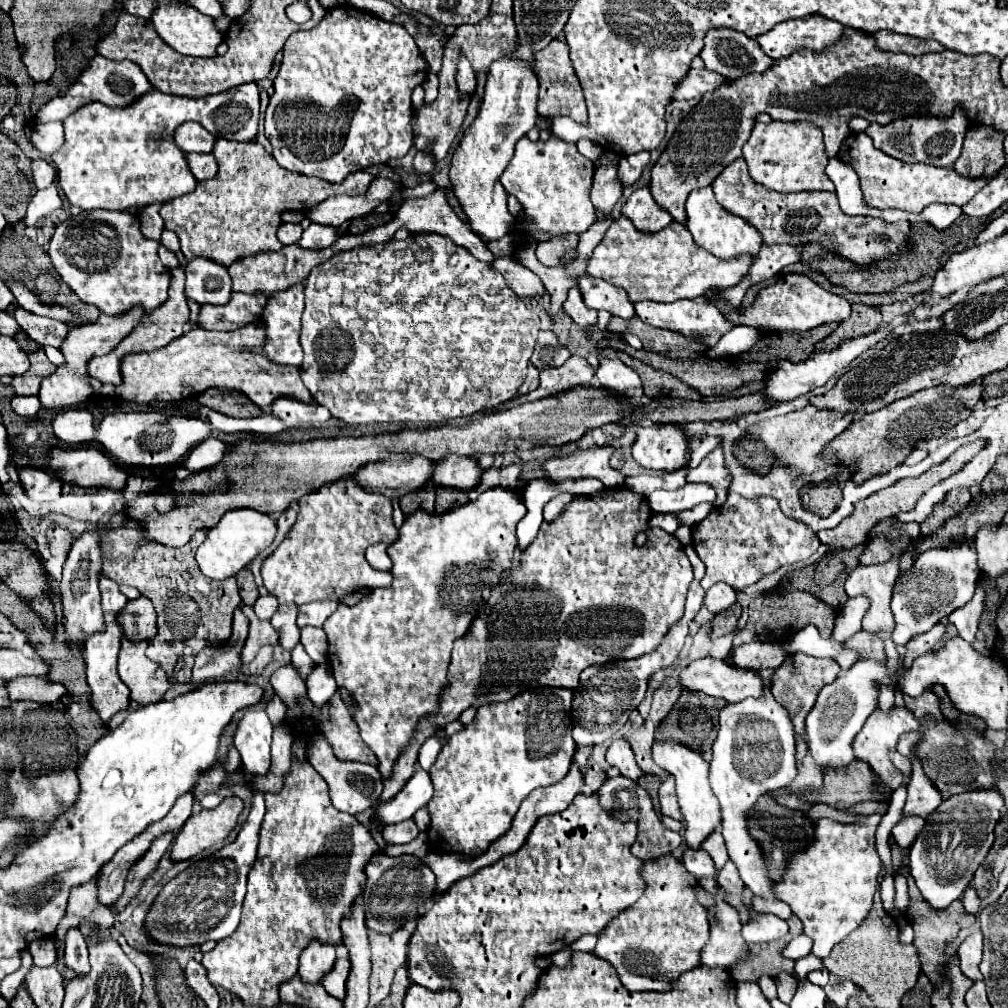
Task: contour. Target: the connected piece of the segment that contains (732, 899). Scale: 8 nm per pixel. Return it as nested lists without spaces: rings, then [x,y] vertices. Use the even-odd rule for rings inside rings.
[[[731,861],[719,871],[717,883],[719,883],[719,887],[727,893],[727,903],[731,903],[733,907],[737,907],[739,919],[741,919],[741,923],[745,925],[749,913],[747,913],[747,909],[743,907],[743,881],[739,879],[737,867],[735,867]]]

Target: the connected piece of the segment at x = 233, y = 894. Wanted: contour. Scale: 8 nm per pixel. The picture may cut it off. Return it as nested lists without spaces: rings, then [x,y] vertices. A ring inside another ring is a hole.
[[[253,791],[249,817],[243,823],[237,839],[233,843],[227,843],[213,855],[189,865],[159,891],[145,917],[145,929],[151,933],[153,941],[173,947],[191,947],[203,945],[205,941],[221,941],[237,929],[245,897],[247,873],[253,867],[257,855],[259,825],[263,815],[263,795],[259,795],[259,791]]]

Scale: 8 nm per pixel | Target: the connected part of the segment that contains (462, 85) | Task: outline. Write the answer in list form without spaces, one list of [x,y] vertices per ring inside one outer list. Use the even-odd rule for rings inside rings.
[[[459,55],[459,63],[457,63],[457,91],[459,91],[459,99],[463,99],[465,95],[473,95],[475,87],[477,87],[477,79],[475,79],[475,71],[471,67],[471,63],[467,61],[465,55]]]

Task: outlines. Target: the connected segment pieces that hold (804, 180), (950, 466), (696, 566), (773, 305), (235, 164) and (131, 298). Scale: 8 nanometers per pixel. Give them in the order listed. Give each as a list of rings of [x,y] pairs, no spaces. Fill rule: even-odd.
[[[771,121],[769,125],[757,123],[753,127],[749,141],[743,145],[743,157],[747,161],[751,179],[767,189],[779,193],[835,191],[833,183],[825,175],[829,157],[823,147],[823,135],[813,123],[807,121],[795,121],[795,123]]]
[[[973,441],[969,445],[963,445],[959,447],[949,459],[945,459],[943,463],[939,465],[933,465],[931,469],[927,469],[923,475],[919,477],[911,477],[911,479],[899,479],[897,483],[893,483],[891,487],[885,487],[881,491],[875,491],[873,495],[869,495],[867,499],[863,501],[857,501],[855,503],[855,509],[849,517],[845,517],[835,529],[827,529],[827,531],[819,531],[817,537],[821,539],[821,543],[827,543],[827,545],[833,545],[833,547],[839,547],[839,549],[851,549],[851,547],[857,547],[857,545],[863,545],[867,539],[869,539],[869,531],[873,529],[875,523],[879,523],[881,519],[887,519],[887,517],[893,517],[897,515],[899,511],[909,511],[915,507],[915,501],[921,497],[921,493],[925,489],[929,489],[931,485],[947,479],[949,475],[953,475],[955,471],[959,471],[981,447],[983,447],[985,441]]]
[[[689,545],[685,547],[687,557],[693,565],[693,581],[689,585],[689,593],[687,593],[687,603],[685,603],[685,613],[679,619],[679,623],[675,623],[675,627],[671,627],[671,631],[667,631],[667,635],[663,637],[663,643],[659,643],[659,647],[639,659],[631,659],[631,661],[619,661],[619,663],[607,663],[607,665],[591,665],[587,667],[581,677],[579,677],[579,687],[573,691],[573,727],[571,727],[571,735],[575,739],[577,747],[583,745],[601,745],[607,739],[613,737],[613,731],[617,729],[621,717],[625,717],[625,711],[629,709],[637,709],[637,705],[643,701],[645,691],[647,691],[647,679],[649,675],[653,675],[655,671],[661,671],[665,667],[669,667],[681,647],[683,641],[689,633],[689,621],[693,621],[693,617],[699,613],[701,605],[703,605],[703,587],[699,585],[699,581],[705,575],[705,567],[703,561],[699,561],[699,557],[695,555],[695,549]]]
[[[787,273],[781,277],[781,285],[759,289],[755,301],[749,307],[735,307],[735,311],[723,311],[723,315],[727,315],[727,319],[731,319],[735,325],[759,325],[771,327],[775,331],[809,331],[823,323],[841,323],[849,319],[851,303],[839,295],[825,291],[813,279],[801,273]]]
[[[217,139],[213,155],[219,163],[215,179],[197,183],[193,193],[167,201],[159,211],[165,229],[175,231],[181,239],[185,263],[191,263],[195,257],[205,257],[229,269],[231,263],[261,251],[279,251],[281,243],[275,233],[281,225],[283,211],[305,213],[315,203],[333,195],[363,195],[373,181],[373,175],[367,171],[357,171],[343,183],[327,183],[323,179],[291,173],[283,169],[257,141],[237,143]]]
[[[93,209],[93,211],[85,211],[85,213],[81,213],[81,215],[69,217],[69,219],[65,219],[63,223],[59,223],[59,227],[55,229],[55,233],[53,233],[51,241],[49,241],[49,251],[47,251],[47,253],[49,253],[51,261],[55,263],[55,269],[59,271],[59,275],[63,277],[63,281],[65,281],[65,283],[67,283],[67,285],[77,293],[77,297],[79,297],[81,301],[95,305],[95,307],[97,307],[101,313],[105,313],[105,315],[121,315],[121,313],[129,311],[131,307],[135,307],[135,305],[139,305],[139,303],[145,307],[145,313],[151,313],[153,309],[157,309],[161,303],[165,303],[165,301],[167,301],[167,289],[169,289],[171,273],[169,273],[169,269],[161,263],[161,259],[159,259],[159,255],[157,255],[157,249],[159,249],[159,241],[153,241],[153,239],[143,237],[143,233],[141,233],[141,225],[139,225],[139,215],[129,213],[129,211]]]

